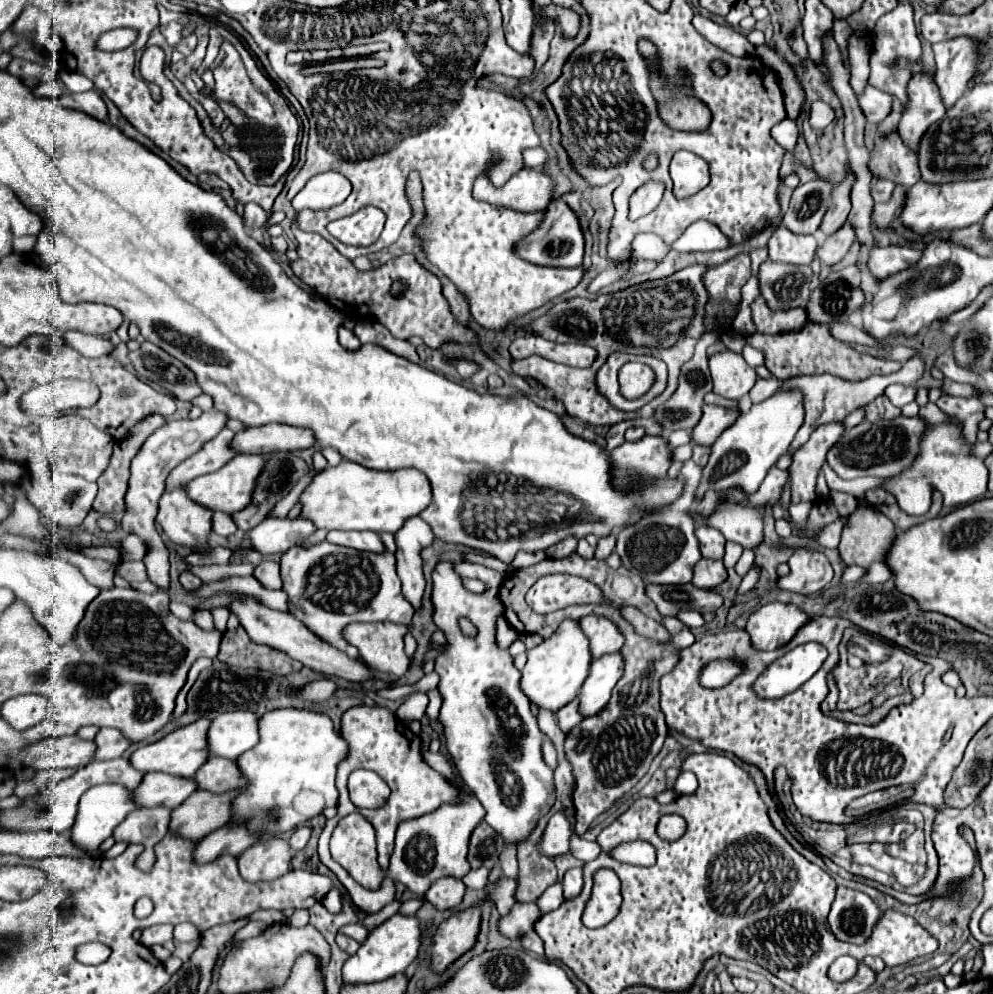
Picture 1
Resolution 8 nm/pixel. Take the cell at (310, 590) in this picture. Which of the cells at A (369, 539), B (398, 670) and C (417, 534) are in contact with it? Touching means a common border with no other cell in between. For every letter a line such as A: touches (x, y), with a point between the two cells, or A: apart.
A: touches (353, 547)
B: touches (365, 622)
C: touches (401, 585)

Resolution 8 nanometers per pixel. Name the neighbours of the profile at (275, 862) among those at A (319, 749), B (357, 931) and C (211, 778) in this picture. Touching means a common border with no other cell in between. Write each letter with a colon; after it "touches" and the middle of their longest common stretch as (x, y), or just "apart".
A: touches (273, 835)
B: apart
C: apart

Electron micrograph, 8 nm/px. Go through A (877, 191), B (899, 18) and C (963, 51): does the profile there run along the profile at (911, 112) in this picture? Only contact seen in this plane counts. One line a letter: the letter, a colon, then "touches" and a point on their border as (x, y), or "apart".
A: apart
B: touches (906, 88)
C: touches (939, 92)

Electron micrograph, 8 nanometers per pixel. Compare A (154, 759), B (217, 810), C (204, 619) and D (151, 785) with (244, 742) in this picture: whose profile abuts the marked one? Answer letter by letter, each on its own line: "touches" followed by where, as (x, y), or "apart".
A: touches (206, 738)
B: apart
C: apart
D: apart

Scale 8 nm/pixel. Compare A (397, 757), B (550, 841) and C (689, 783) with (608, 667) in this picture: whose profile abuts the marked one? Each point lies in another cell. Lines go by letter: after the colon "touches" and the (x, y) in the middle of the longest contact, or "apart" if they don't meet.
A: apart
B: apart
C: apart

